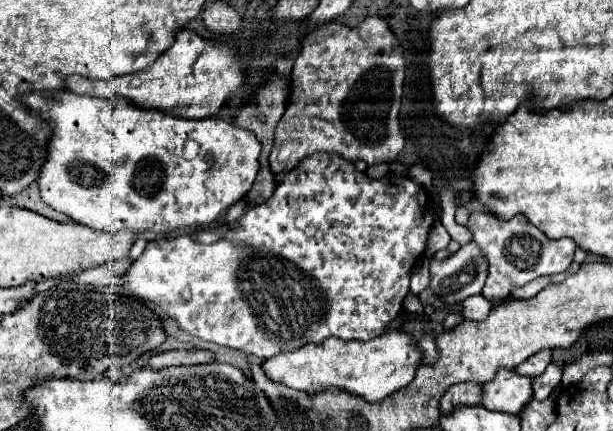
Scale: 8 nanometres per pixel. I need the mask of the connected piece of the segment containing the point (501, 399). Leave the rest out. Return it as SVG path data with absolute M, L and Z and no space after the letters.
M500 369L492 381L482 385L480 405L490 411L504 411L518 415L520 409L532 401L532 379L522 377L512 369Z

